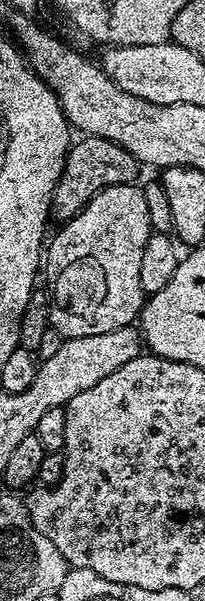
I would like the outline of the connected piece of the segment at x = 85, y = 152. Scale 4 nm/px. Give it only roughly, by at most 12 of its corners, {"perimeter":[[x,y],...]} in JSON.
{"perimeter":[[81,136],[51,200],[71,221],[103,188],[127,186],[139,164],[111,140]]}

